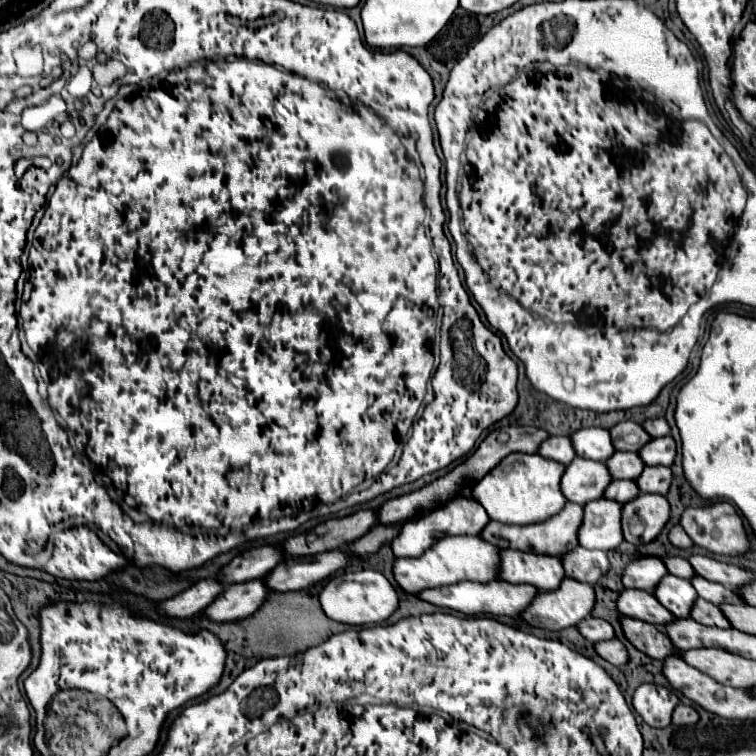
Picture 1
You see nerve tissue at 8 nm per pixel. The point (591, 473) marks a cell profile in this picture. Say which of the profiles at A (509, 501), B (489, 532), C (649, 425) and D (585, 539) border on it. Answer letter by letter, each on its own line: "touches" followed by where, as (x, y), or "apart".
A: touches (558, 485)
B: touches (575, 502)
C: apart
D: touches (592, 500)

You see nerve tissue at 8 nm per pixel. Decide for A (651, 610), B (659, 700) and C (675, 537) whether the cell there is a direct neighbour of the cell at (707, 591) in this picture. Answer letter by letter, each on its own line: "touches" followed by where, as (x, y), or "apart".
A: apart
B: apart
C: apart

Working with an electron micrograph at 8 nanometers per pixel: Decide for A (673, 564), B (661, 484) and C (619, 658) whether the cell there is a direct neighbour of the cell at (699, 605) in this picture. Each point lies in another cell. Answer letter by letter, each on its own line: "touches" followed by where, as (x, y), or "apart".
A: apart
B: apart
C: apart

